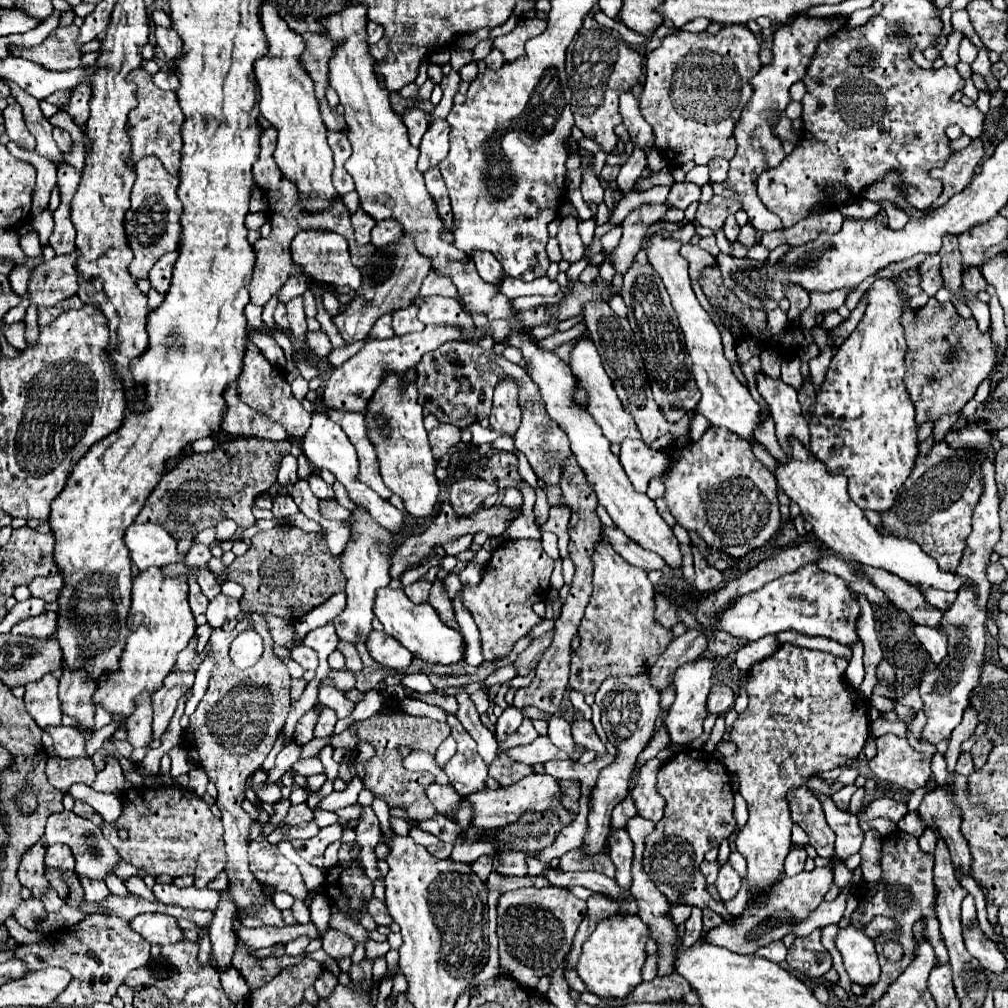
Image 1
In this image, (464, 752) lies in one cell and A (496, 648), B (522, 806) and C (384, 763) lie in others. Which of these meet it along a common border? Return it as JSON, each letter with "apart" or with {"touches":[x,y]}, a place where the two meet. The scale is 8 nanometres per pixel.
{"A":"apart","B":{"touches":[474,792]},"C":{"touches":[449,728]}}

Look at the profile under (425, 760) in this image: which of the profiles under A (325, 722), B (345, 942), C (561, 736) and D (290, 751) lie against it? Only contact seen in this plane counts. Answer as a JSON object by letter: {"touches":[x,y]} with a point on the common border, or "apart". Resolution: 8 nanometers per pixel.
{"A":"apart","B":"apart","C":"apart","D":"apart"}

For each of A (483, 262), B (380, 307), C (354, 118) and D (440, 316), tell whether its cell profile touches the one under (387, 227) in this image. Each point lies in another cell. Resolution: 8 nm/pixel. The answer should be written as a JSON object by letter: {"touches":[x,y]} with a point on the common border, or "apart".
{"A":"apart","B":{"touches":[391,242]},"C":{"touches":[393,219]},"D":"apart"}

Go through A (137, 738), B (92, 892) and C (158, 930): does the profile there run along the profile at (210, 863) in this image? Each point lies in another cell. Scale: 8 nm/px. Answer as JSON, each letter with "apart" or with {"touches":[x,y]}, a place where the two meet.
{"A":"apart","B":"apart","C":"apart"}

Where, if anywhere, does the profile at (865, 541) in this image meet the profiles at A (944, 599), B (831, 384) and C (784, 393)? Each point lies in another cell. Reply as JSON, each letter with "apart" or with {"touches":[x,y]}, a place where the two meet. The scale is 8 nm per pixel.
{"A":{"touches":[939,590]},"B":{"touches":[838,475]},"C":{"touches":[800,443]}}

